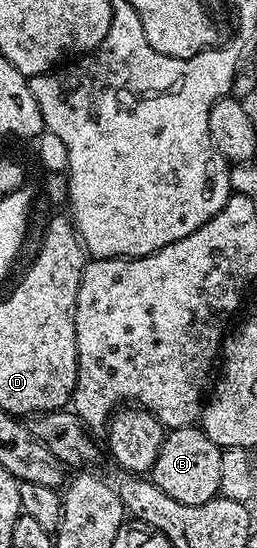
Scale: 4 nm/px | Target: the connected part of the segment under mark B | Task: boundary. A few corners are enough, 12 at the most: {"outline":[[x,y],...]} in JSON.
{"outline":[[200,426],[166,434],[151,478],[183,505],[218,498],[222,448]]}

